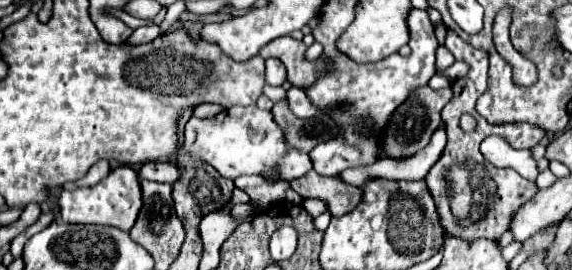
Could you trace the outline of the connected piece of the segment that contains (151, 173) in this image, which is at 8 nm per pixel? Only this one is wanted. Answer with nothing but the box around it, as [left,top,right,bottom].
[139,162,181,184]

